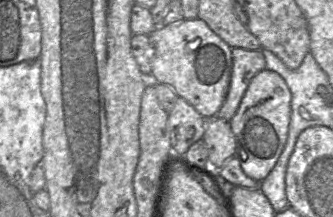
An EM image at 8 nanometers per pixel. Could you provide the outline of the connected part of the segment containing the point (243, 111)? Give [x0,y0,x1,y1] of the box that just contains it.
[229,69,291,182]

